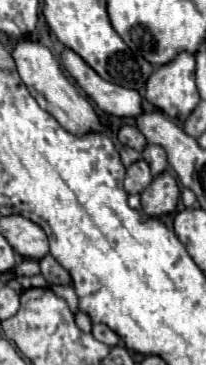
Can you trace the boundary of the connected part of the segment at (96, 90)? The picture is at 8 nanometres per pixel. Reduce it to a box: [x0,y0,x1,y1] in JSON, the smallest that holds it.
[63,50,143,118]

